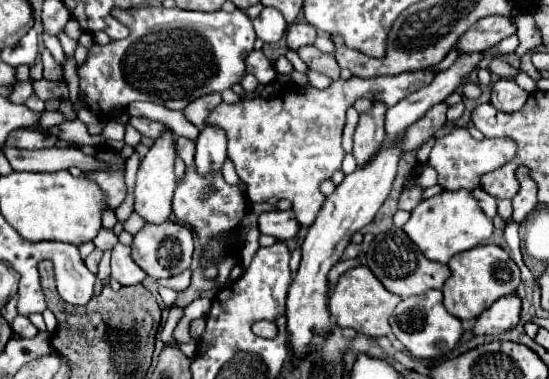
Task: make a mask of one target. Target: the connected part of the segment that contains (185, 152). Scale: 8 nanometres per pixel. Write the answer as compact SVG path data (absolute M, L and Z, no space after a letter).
M178 137L176 139L176 149L178 149L178 155L182 157L182 161L190 167L194 165L194 151L196 151L196 143L192 139L186 139L186 137Z

